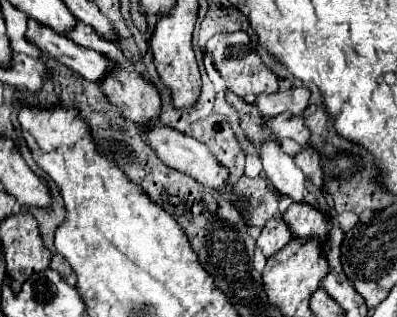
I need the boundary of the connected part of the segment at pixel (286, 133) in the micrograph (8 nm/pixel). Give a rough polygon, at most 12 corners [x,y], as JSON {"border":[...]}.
{"border":[[283,112],[265,126],[277,140],[291,138],[299,146],[309,140],[303,118]]}

